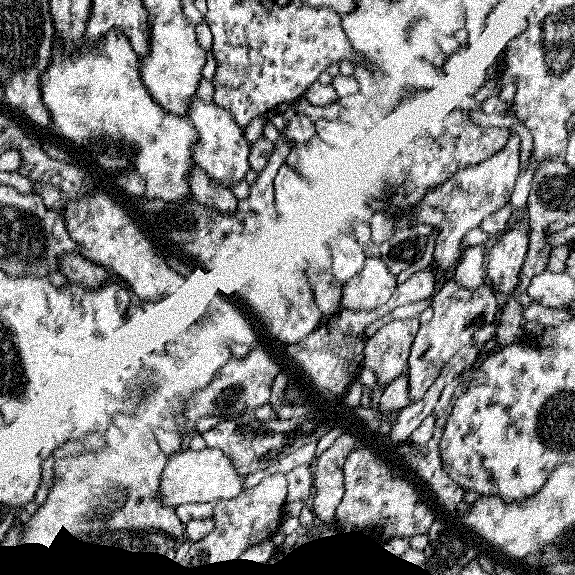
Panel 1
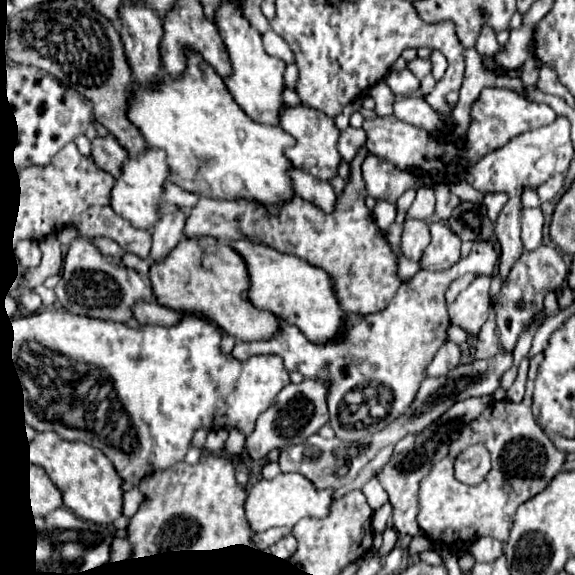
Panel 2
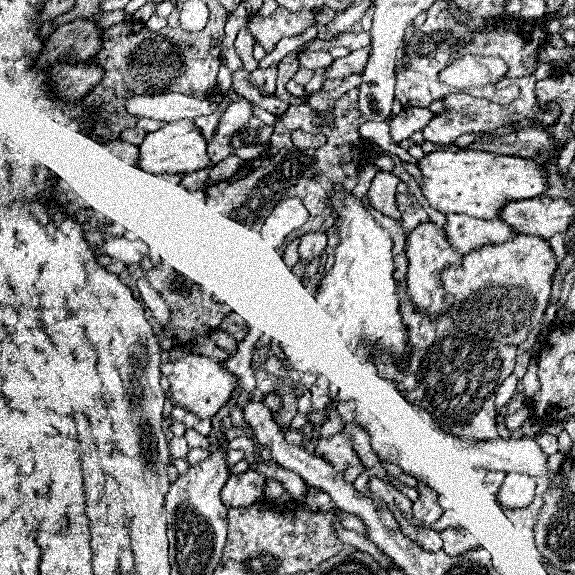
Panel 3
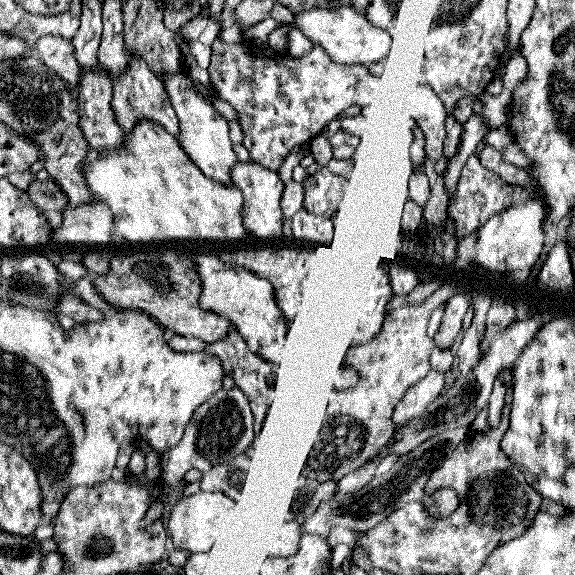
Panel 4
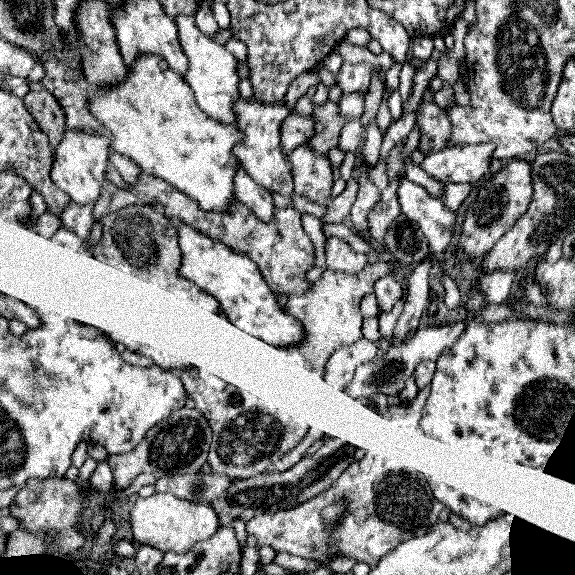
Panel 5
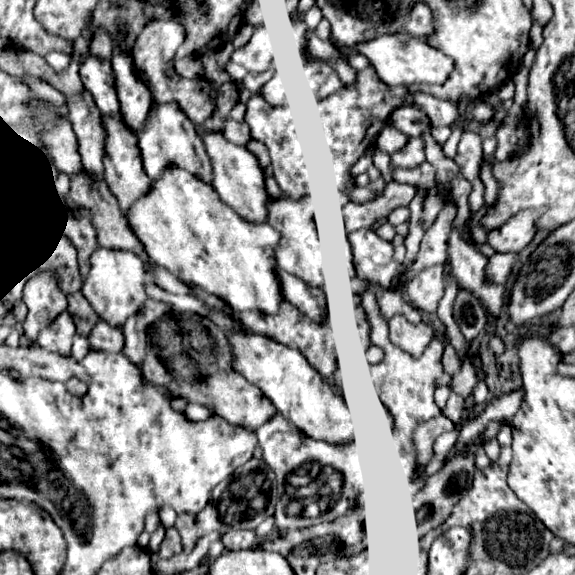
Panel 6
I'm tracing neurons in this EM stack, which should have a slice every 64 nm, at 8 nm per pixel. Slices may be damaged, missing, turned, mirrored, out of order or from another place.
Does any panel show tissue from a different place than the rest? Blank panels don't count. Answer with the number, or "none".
3

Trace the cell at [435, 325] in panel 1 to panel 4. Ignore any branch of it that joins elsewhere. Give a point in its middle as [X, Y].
[501, 315]

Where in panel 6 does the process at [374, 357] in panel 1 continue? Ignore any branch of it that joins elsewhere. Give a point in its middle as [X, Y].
[451, 363]

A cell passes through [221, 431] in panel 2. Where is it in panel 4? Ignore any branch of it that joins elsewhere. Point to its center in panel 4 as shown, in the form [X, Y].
[136, 466]

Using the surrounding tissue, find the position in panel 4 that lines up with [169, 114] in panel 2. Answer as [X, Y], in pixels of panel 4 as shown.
[111, 161]

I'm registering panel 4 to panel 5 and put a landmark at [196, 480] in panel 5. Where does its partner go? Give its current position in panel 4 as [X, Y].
[241, 472]

